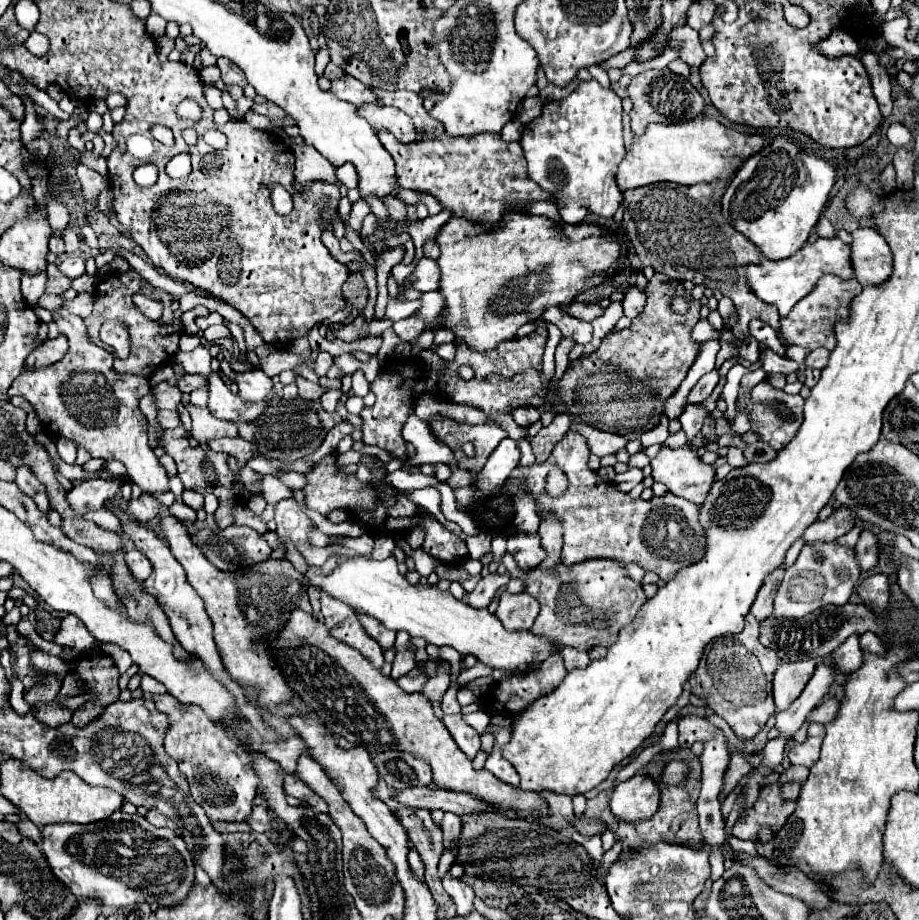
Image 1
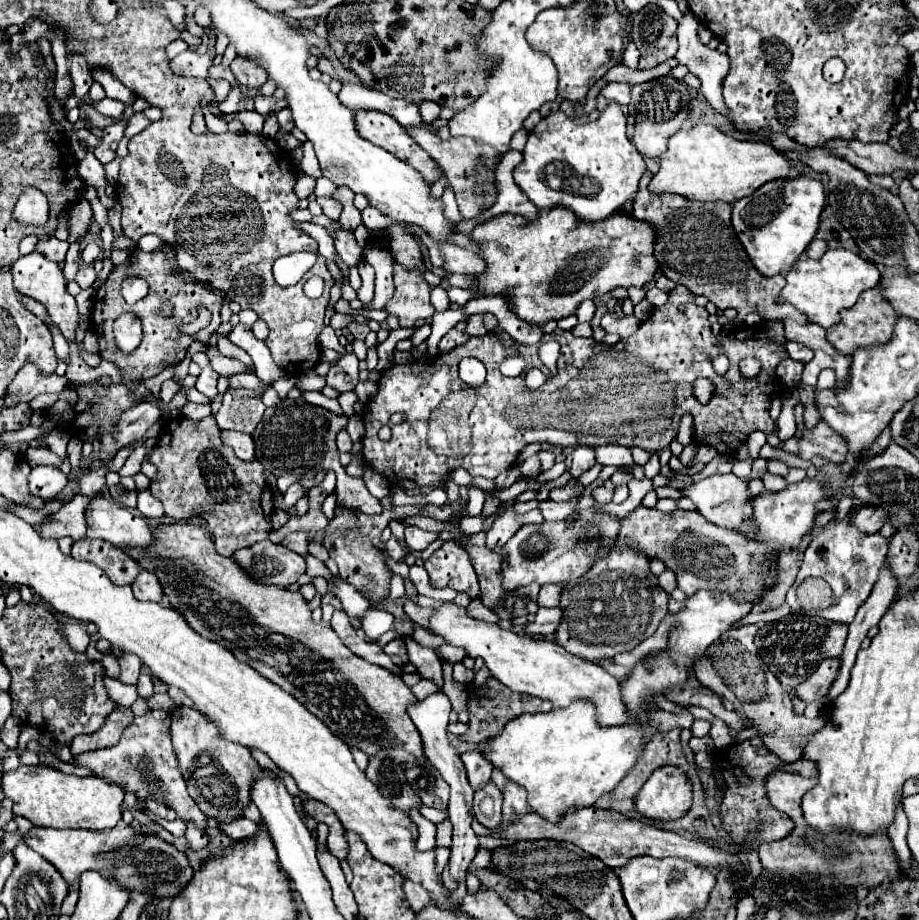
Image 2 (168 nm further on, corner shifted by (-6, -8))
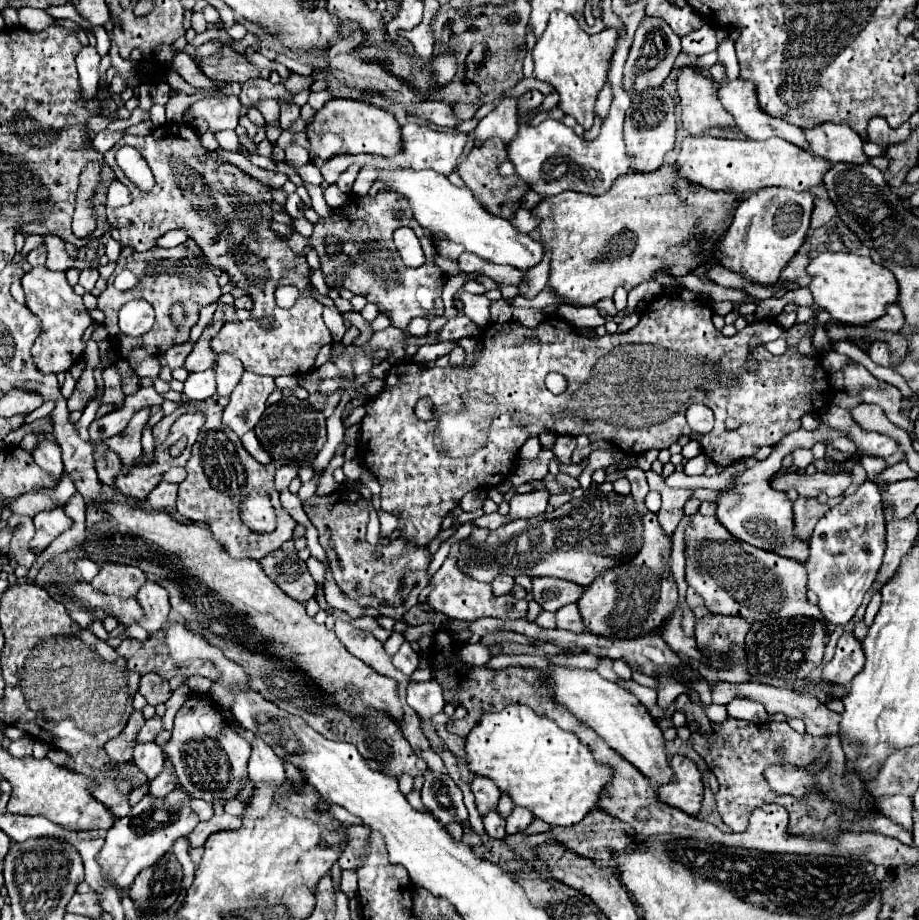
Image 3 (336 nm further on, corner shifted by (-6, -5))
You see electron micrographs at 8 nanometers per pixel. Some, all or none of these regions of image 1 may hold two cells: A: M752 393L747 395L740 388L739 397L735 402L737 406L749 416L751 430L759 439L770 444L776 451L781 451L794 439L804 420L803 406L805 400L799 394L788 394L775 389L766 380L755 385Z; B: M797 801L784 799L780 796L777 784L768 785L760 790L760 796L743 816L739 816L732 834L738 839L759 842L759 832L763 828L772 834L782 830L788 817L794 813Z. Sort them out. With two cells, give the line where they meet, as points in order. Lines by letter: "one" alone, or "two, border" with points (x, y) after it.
A: one
B: one

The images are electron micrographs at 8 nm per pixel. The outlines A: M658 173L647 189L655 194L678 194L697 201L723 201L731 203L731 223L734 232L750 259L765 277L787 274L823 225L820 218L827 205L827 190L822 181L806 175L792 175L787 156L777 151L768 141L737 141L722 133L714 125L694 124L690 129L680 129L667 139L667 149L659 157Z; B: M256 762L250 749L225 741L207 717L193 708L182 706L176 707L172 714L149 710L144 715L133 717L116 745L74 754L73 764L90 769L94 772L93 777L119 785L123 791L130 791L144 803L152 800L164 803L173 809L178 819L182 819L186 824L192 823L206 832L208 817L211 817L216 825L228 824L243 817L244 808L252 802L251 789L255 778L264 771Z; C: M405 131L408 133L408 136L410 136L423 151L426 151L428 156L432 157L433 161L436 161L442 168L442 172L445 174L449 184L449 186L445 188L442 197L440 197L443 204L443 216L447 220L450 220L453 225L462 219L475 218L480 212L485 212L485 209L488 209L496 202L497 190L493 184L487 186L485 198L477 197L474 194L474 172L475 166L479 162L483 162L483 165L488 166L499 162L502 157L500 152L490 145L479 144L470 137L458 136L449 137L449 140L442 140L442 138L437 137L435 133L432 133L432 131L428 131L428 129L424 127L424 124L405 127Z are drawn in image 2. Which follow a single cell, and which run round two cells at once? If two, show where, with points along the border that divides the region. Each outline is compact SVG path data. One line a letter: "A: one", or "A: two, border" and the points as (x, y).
A: two, border (791, 175), (768, 180), (754, 192), (739, 198), (731, 204)
B: two, border (171, 714), (169, 733), (173, 753), (189, 796), (207, 817)
C: two, border (448, 186), (455, 194), (457, 206), (463, 218)

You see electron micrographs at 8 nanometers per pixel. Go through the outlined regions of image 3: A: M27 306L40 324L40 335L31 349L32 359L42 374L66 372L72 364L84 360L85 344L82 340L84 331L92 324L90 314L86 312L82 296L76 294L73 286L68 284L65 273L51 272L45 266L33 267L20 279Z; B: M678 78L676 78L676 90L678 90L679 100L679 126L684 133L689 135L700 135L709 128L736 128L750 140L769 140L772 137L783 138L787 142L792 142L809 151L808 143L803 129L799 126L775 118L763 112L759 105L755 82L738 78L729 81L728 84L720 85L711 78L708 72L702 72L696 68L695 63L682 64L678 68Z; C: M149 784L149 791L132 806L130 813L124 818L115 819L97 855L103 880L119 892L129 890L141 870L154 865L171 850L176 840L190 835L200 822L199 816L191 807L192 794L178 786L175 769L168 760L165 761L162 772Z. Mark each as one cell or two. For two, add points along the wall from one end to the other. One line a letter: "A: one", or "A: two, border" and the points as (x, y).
A: one
B: two, border (721, 85), (718, 88), (718, 101), (731, 115), (736, 126)
C: two, border (178, 786), (164, 795), (153, 795), (147, 792)

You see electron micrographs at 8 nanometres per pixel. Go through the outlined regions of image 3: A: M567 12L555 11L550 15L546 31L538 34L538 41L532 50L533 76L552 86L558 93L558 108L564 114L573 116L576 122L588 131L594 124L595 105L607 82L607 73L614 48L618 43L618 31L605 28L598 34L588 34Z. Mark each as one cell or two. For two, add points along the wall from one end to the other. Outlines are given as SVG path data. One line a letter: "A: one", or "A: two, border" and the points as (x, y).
A: one

